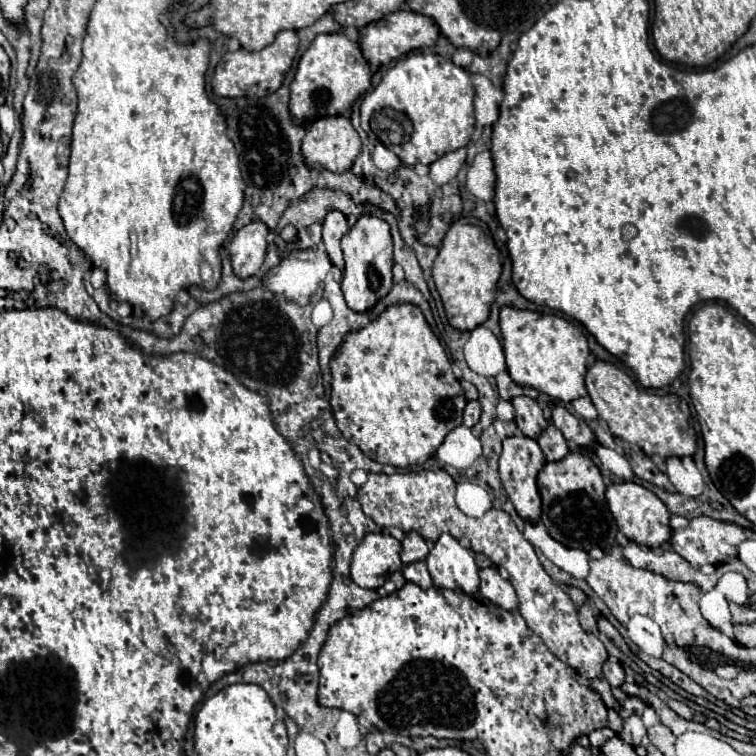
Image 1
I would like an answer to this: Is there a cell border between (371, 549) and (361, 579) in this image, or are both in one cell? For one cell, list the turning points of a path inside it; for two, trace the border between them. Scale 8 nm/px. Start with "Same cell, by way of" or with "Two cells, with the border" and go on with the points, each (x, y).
Same cell, by way of (358, 564)

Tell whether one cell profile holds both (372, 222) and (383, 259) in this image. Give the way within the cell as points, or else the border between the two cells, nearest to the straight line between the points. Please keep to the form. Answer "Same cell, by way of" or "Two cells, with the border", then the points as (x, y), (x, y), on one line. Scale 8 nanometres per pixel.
Same cell, by way of (389, 249)

